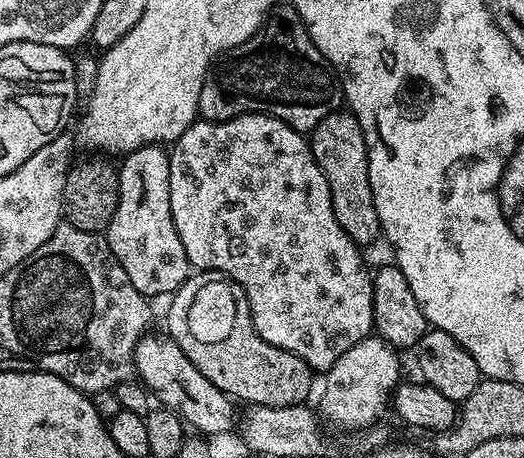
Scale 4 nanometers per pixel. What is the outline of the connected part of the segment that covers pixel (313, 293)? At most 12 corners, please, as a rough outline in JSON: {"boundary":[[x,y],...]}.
{"boundary":[[268,114],[170,147],[185,256],[315,372],[372,271],[308,139]]}

